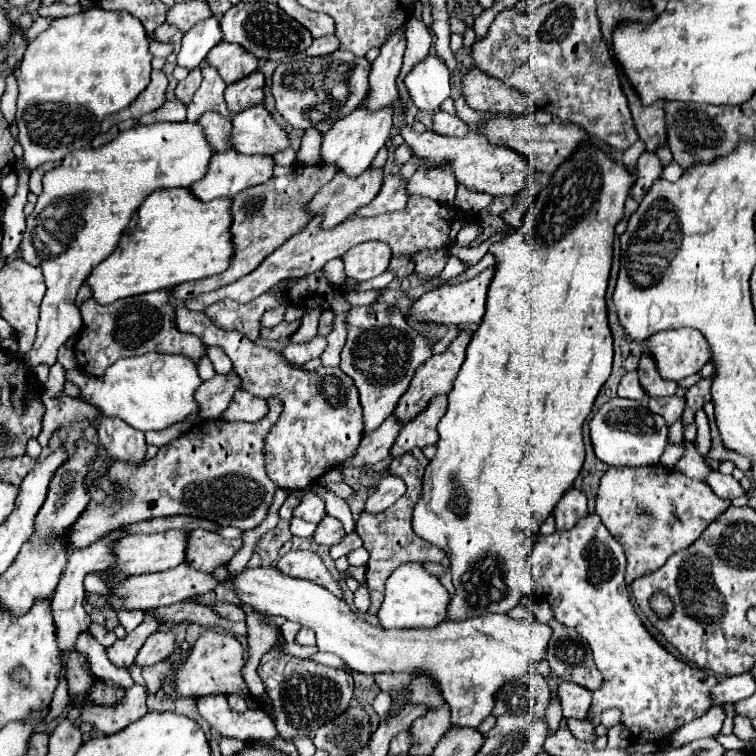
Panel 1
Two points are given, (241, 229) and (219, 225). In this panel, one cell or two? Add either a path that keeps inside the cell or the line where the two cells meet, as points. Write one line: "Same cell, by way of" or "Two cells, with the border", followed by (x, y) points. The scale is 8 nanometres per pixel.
Two cells, with the border (171, 289), (180, 284), (217, 276), (228, 269), (234, 253), (234, 243), (232, 242), (230, 232), (232, 215), (229, 199)

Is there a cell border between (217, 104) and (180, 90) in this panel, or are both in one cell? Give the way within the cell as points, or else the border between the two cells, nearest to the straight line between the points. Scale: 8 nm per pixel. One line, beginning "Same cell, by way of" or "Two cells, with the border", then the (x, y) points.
Two cells, with the border (187, 107), (202, 83), (202, 73), (199, 67)

